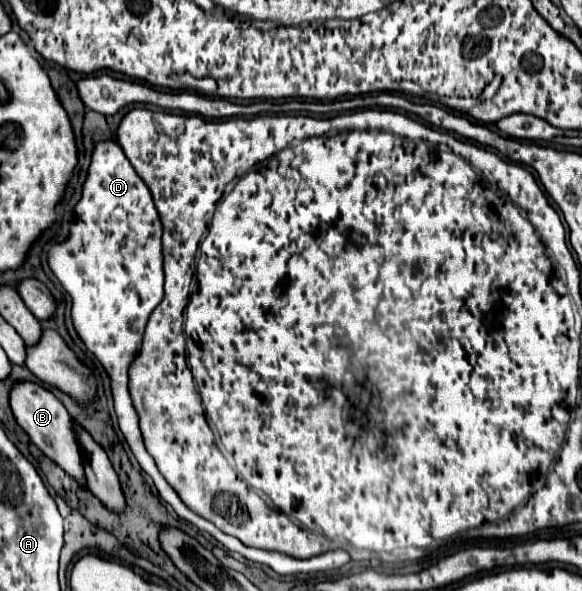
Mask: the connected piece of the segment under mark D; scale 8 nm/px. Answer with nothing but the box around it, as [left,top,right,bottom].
[48,141,350,575]

